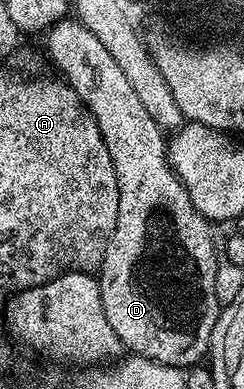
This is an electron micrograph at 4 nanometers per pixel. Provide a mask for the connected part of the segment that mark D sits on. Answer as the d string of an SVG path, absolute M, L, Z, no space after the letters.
M65 19L58 22L57 25L47 30L47 37L48 57L64 72L62 74L63 80L79 95L84 106L90 111L92 118L98 123L98 130L101 131L107 150L110 151L110 158L113 159L114 171L119 183L118 219L114 223L114 231L110 235L108 246L104 248L104 257L98 266L98 280L102 291L102 311L106 311L106 319L110 322L110 327L114 327L114 335L118 335L118 339L124 344L125 350L129 354L145 357L170 367L178 367L182 371L193 365L199 365L209 356L214 327L217 319L220 318L222 308L214 295L214 271L218 260L218 245L212 242L213 226L207 218L195 209L190 195L187 194L186 187L169 164L165 130L160 128L160 124L153 119L150 111L146 111L146 107L142 107L142 102L139 101L137 93L134 92L134 87L130 87L126 75L122 75L122 70L118 67L118 63L114 63L110 51L106 51L106 47L102 47L102 43L98 43L97 37L76 19Z

